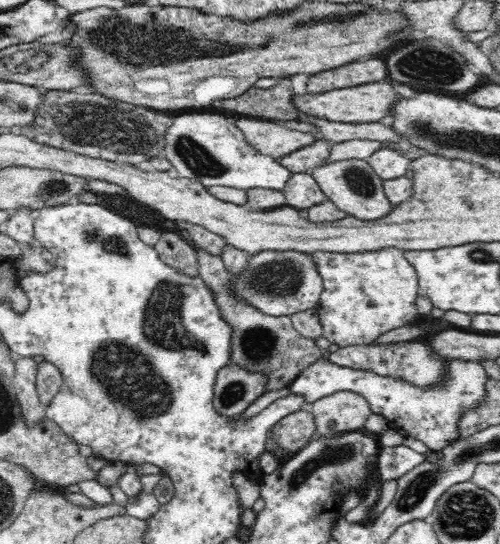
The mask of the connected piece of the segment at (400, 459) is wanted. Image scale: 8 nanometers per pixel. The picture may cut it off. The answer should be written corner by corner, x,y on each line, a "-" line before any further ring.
382,445
376,458
379,484
386,484
390,480
397,481
424,461
426,460
422,455
405,445
392,447

